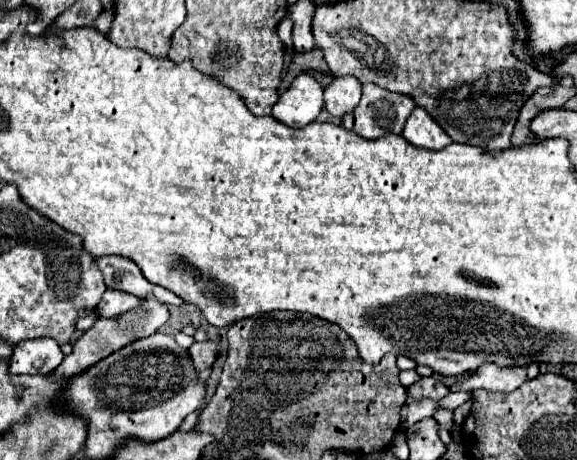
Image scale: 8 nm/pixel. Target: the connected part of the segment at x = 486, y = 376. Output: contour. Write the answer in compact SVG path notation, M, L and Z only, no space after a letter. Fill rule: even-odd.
M481 365L471 377L461 379L463 391L487 389L487 391L515 391L521 383L539 375L539 365L523 365L523 367L497 367L497 365Z

